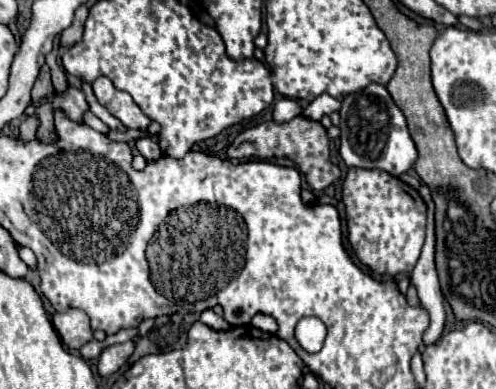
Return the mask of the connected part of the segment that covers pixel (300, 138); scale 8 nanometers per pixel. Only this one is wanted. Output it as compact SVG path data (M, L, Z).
M296 116L294 120L286 124L276 124L276 122L262 122L258 126L246 128L236 136L236 140L228 146L226 150L228 158L290 158L298 170L306 176L308 186L312 190L324 190L328 188L334 180L340 178L340 168L330 162L330 148L328 148L328 136L326 130L322 128L320 122L308 120L306 116Z

